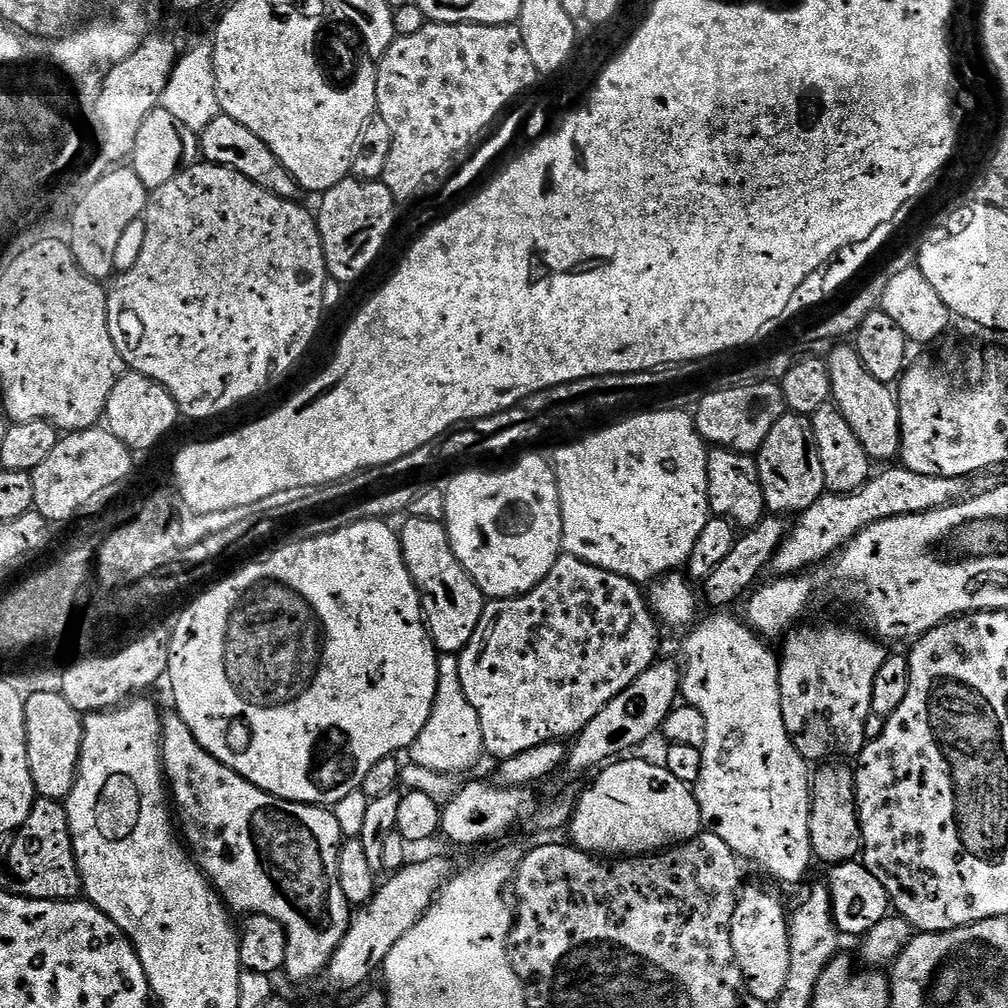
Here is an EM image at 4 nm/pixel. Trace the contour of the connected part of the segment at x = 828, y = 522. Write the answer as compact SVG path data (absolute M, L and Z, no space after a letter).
M903 466L887 468L890 469L871 477L861 491L846 495L825 493L813 506L799 513L798 520L801 521L791 527L788 536L785 537L771 562L772 574L777 577L799 575L834 556L874 521L930 512L935 508L947 507L963 495L961 493L965 484L963 479L914 474L913 471Z

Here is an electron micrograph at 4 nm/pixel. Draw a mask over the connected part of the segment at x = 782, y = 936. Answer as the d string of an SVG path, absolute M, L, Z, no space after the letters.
M741 887L740 894L732 919L732 941L738 966L744 975L748 992L754 994L765 1006L775 1005L778 994L782 994L782 986L786 986L786 973L790 971L790 938L788 937L788 922L790 916L784 913L784 904L772 892L764 888Z

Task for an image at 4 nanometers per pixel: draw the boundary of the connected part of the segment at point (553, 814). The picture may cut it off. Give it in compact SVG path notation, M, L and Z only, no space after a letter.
M472 780L455 789L452 797L443 805L440 814L440 832L452 844L480 844L483 840L496 840L519 824L533 824L552 832L569 823L574 811L571 803L552 800L549 804L539 804L531 787L505 788L499 782L487 784L484 780Z

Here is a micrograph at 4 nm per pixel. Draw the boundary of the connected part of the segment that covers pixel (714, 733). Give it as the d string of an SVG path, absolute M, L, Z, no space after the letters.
M739 619L737 624L728 624L728 632L716 632L716 636L704 636L704 640L687 640L683 641L684 647L684 664L682 663L682 679L680 681L680 691L682 693L683 703L694 706L694 710L702 710L702 716L706 718L706 742L702 749L704 754L704 761L702 762L702 774L700 775L700 783L695 785L694 791L696 794L696 801L700 807L702 814L702 825L707 831L718 834L718 838L722 838L722 842L726 842L726 846L730 846L730 850L734 850L736 855L743 858L745 861L753 860L756 864L761 864L762 867L768 868L769 872L784 884L796 884L808 872L808 867L814 864L814 857L812 854L812 839L810 838L810 814L812 813L812 776L810 775L810 764L802 758L802 754L798 754L798 750L794 746L794 742L789 738L786 730L786 722L782 722L782 698L780 697L780 662L779 659L767 648L769 645L757 633L753 632L748 627L743 619Z

